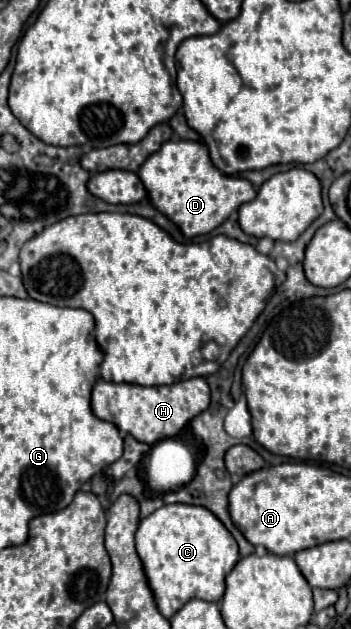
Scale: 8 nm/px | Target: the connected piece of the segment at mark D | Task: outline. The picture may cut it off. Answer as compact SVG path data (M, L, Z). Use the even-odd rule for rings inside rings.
M166 141L138 171L154 207L172 219L186 237L206 235L228 219L242 203L256 197L254 185L244 177L224 175L208 155L208 147L198 141Z

